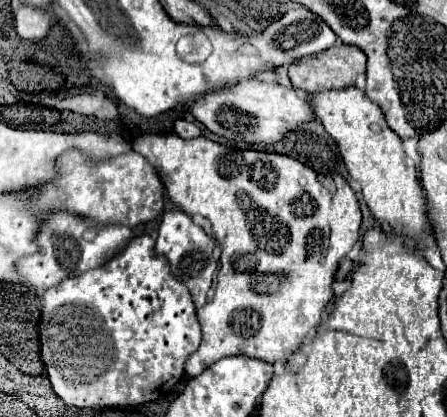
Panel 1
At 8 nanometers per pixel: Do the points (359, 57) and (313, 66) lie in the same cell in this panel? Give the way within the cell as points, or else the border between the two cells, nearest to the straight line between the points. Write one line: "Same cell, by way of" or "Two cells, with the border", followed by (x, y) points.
Same cell, by way of (327, 57)

